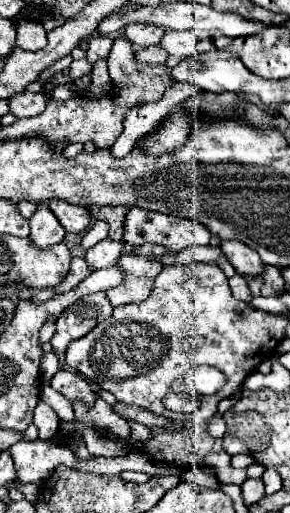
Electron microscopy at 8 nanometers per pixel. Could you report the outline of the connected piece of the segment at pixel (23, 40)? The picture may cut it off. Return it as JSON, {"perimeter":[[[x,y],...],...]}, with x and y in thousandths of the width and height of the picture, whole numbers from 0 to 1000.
{"perimeter":[[[59,41],[59,92],[107,99],[141,99],[162,88],[162,60],[148,57],[141,45],[107,45],[107,41]]]}

